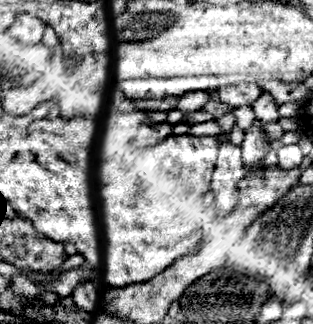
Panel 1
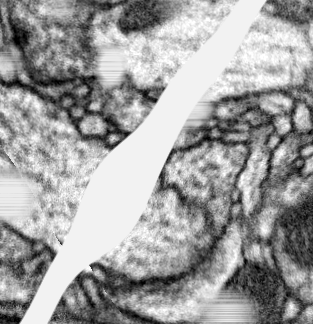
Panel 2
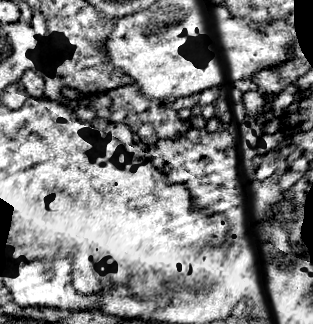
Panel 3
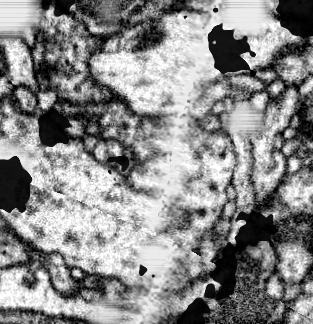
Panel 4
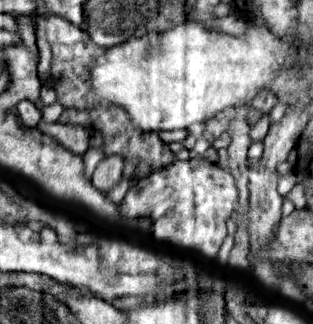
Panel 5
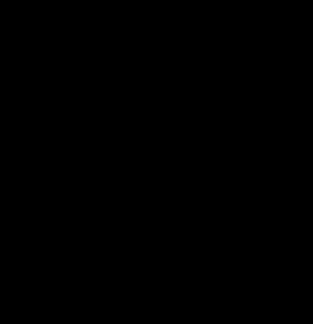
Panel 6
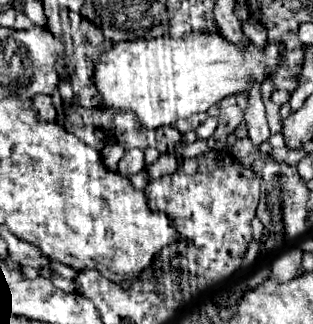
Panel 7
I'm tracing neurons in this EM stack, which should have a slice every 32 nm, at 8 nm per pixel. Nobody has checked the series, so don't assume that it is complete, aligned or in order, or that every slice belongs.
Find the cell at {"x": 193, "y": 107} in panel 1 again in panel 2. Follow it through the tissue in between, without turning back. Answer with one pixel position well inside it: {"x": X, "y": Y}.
{"x": 227, "y": 111}

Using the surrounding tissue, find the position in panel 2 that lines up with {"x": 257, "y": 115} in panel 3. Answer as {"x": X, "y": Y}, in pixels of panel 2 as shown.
{"x": 305, "y": 125}

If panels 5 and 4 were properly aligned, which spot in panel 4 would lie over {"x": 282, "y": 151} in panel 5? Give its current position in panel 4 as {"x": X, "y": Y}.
{"x": 283, "y": 118}

